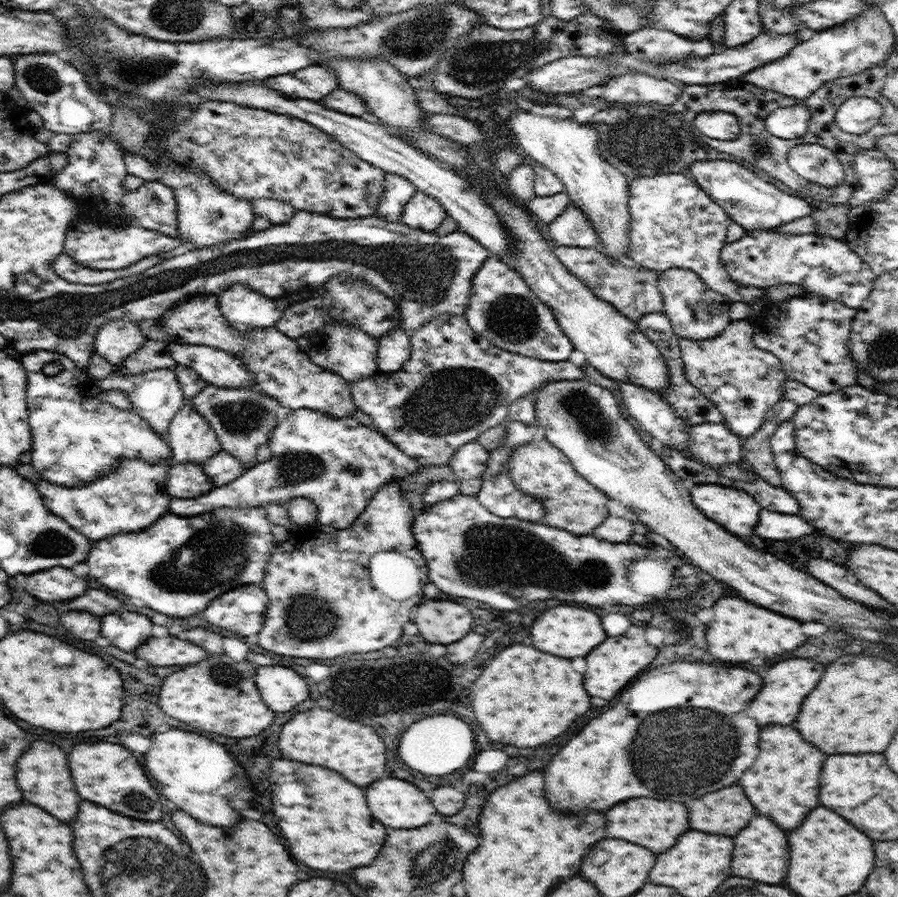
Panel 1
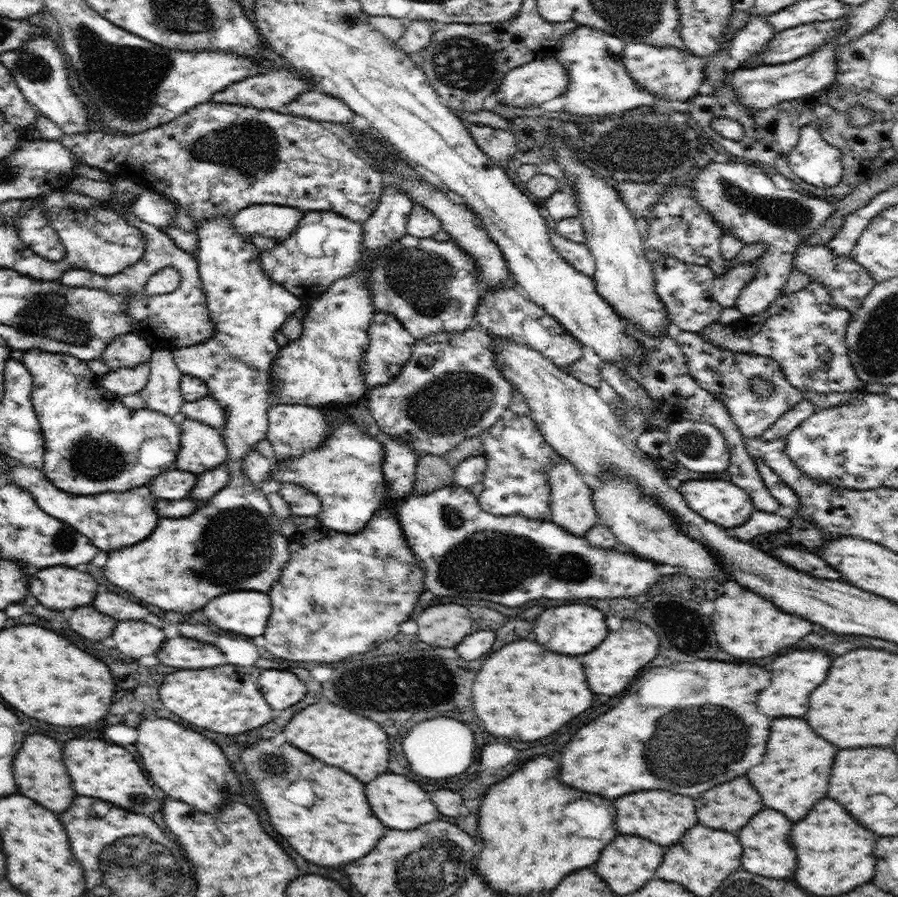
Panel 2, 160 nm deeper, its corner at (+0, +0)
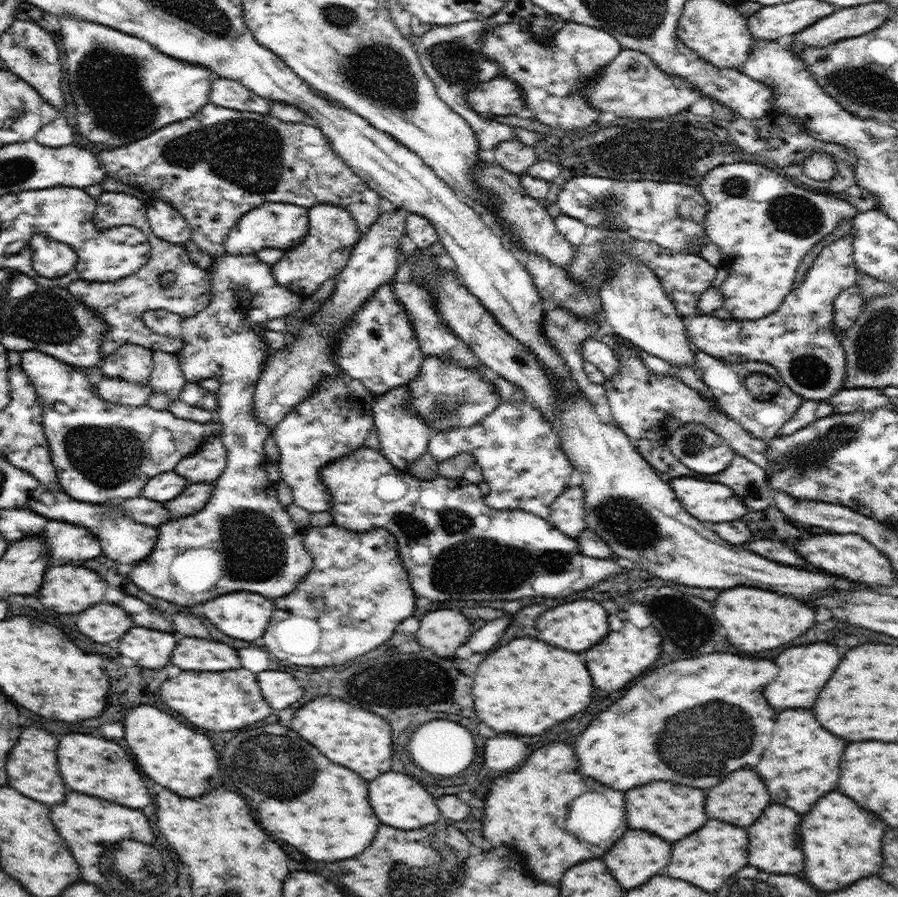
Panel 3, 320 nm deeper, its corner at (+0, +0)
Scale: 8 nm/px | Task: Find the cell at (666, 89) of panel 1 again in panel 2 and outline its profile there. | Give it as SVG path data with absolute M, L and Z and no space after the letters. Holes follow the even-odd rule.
M579 25L574 32L561 38L555 57L567 70L568 84L563 92L566 97L564 108L568 114L580 116L606 116L610 112L624 112L624 108L636 108L644 102L662 102L655 94L641 88L625 70L623 59L625 42L602 29Z

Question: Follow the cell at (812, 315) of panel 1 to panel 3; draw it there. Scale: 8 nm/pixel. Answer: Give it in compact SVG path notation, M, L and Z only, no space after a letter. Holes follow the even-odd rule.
M853 225L846 235L826 246L808 269L803 283L784 299L778 311L758 320L720 320L709 315L686 316L683 318L686 336L697 350L726 362L764 362L778 371L780 380L784 381L792 392L802 401L828 401L839 390L845 388L846 376L845 352L840 336L834 330L834 299L847 288L857 284L860 270L853 259L852 242L854 242Z

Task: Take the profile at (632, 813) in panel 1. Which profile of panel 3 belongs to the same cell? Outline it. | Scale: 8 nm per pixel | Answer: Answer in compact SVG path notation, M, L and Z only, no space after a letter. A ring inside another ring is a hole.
M654 780L640 788L632 788L626 792L628 824L630 824L630 828L642 828L660 838L666 838L668 842L676 842L708 822L708 816L704 810L704 800L706 800L706 792L700 788Z

